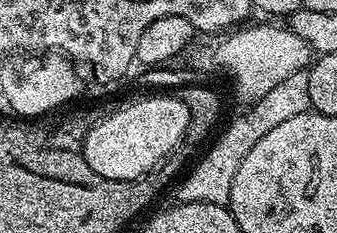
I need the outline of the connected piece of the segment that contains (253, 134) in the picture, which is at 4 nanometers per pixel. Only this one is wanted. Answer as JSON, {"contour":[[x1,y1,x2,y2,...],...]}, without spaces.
{"contour":[[305,70,291,74,291,78,283,78,283,82,279,82,279,86,274,86,265,97,259,98,259,102,248,105,242,116,235,117,225,129,222,127,221,137,217,141,214,139,200,153,201,161,197,165,194,163,184,173,180,183,176,185,176,188,178,187,176,199,183,204,207,202,208,204,228,205,231,198,231,182,235,182,235,173,243,163,243,158,247,158,249,151,255,147,255,142,259,142,259,138,265,137,270,130,275,130,275,126,287,122,287,118,295,118,295,114,310,111,307,94,308,81,309,73]]}

